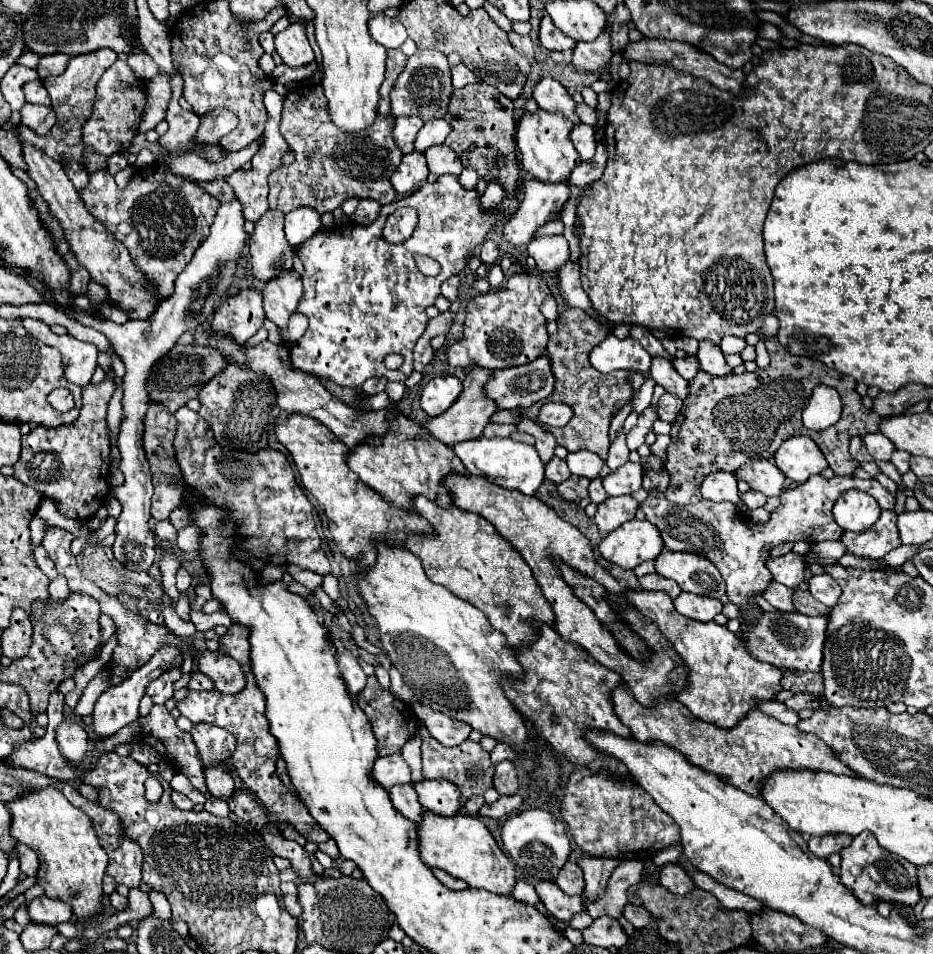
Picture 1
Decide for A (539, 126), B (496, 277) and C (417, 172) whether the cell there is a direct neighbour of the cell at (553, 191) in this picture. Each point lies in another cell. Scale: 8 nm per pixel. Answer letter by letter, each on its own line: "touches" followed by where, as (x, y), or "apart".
A: touches (550, 181)
B: apart
C: apart

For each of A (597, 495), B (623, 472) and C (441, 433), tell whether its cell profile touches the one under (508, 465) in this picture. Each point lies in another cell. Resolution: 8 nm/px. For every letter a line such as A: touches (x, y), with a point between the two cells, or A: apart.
A: apart
B: apart
C: touches (466, 440)

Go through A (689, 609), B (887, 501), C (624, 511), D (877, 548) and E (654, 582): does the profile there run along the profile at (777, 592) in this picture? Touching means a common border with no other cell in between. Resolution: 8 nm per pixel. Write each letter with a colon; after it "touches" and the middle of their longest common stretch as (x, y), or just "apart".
A: apart
B: touches (766, 587)
C: apart
D: apart
E: apart

